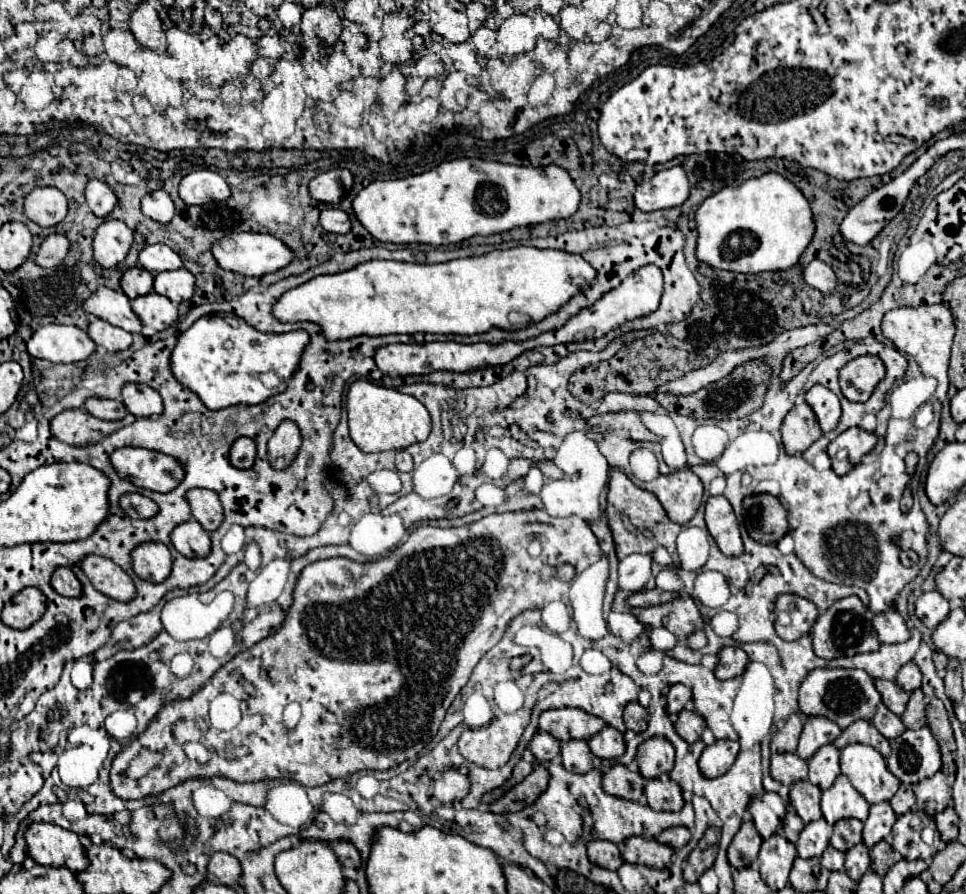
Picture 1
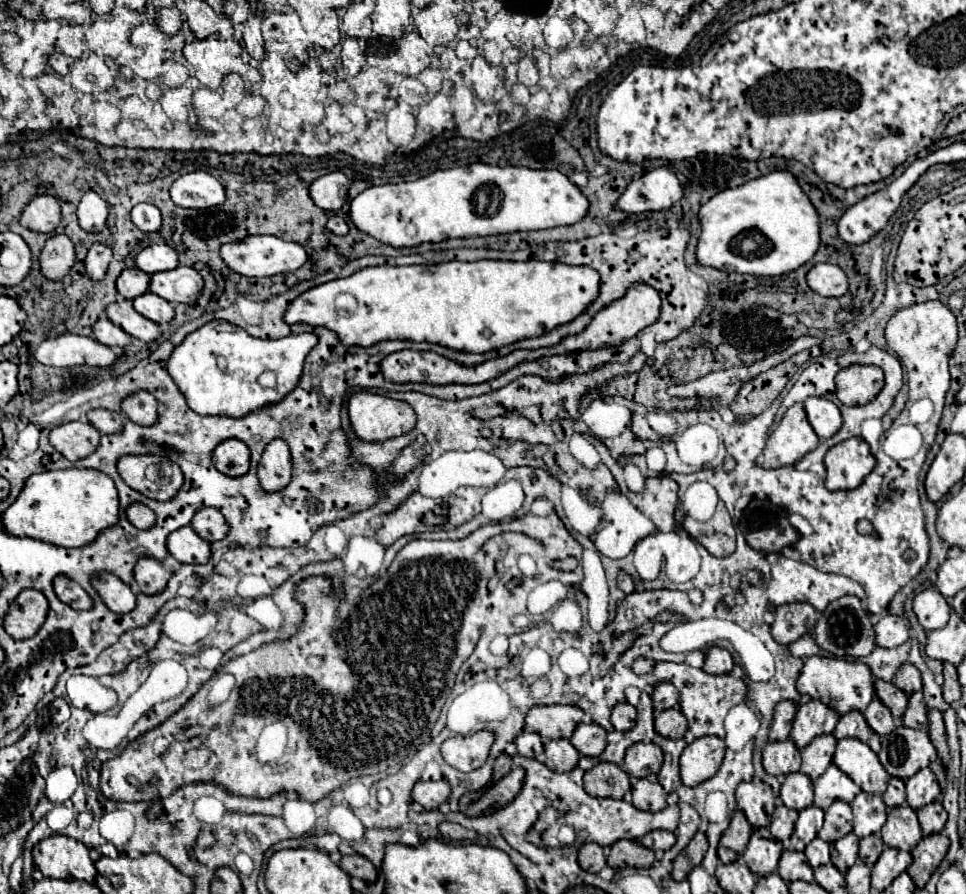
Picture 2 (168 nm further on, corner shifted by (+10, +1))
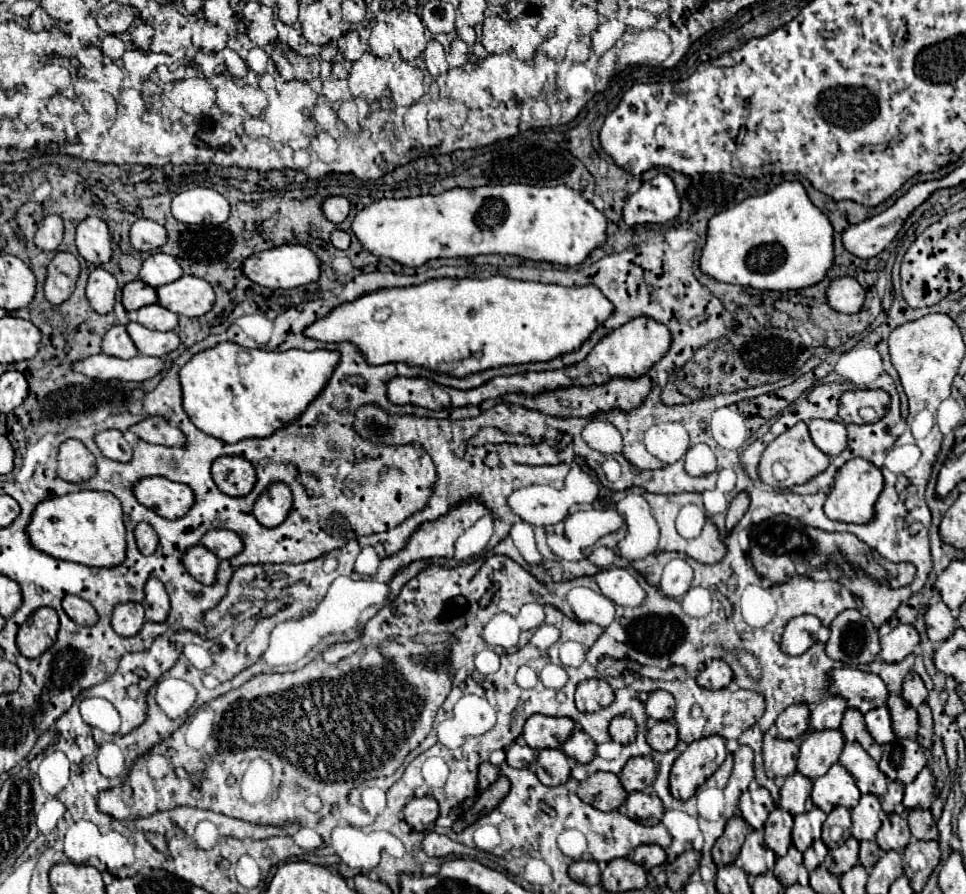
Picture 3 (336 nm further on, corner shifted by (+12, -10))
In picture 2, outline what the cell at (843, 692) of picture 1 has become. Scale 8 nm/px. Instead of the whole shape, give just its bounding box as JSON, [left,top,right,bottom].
[798,656,876,714]

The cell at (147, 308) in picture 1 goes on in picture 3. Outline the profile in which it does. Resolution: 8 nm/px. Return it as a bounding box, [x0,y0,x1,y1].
[138,303,178,331]

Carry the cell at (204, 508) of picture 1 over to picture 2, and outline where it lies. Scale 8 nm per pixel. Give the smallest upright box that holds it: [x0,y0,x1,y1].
[192,508,228,542]

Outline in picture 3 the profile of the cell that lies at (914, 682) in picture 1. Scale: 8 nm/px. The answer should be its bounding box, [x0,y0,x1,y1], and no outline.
[902,673,926,707]

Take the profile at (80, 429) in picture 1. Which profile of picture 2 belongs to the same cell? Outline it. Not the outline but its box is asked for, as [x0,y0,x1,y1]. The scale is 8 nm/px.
[50,422,100,462]

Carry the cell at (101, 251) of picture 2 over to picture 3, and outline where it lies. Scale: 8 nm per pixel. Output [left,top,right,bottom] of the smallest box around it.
[86,267,118,313]

